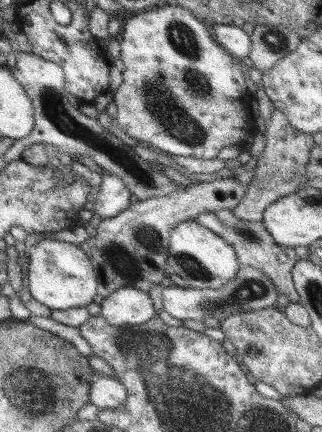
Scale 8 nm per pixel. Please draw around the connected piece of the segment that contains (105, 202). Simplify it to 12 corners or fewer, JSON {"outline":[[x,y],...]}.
{"outline":[[103,171],[91,211],[101,220],[130,206],[121,177]]}

